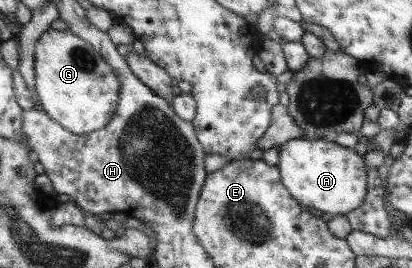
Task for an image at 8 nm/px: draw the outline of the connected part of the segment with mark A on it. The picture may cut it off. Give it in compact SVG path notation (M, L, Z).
M290 139L281 144L276 167L280 181L290 196L300 205L322 213L343 216L356 209L366 195L367 169L361 155L352 148L342 147L333 141Z

